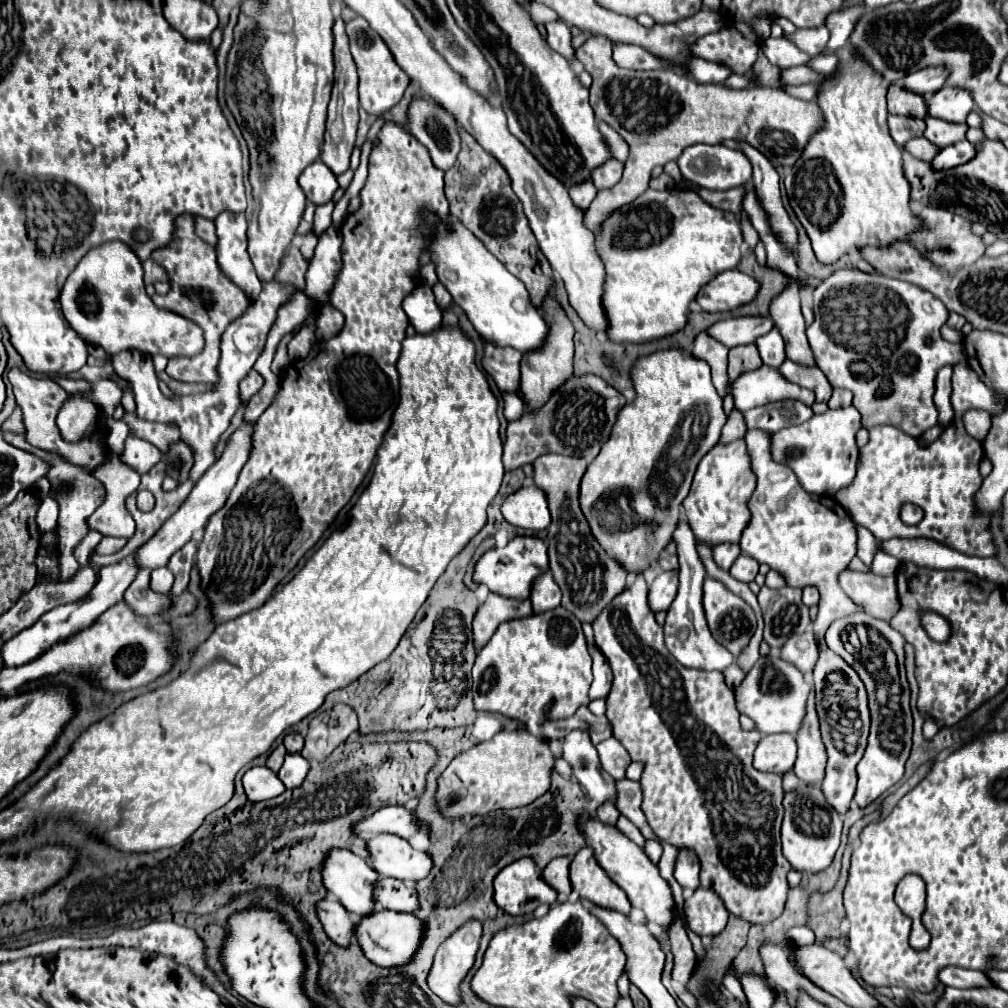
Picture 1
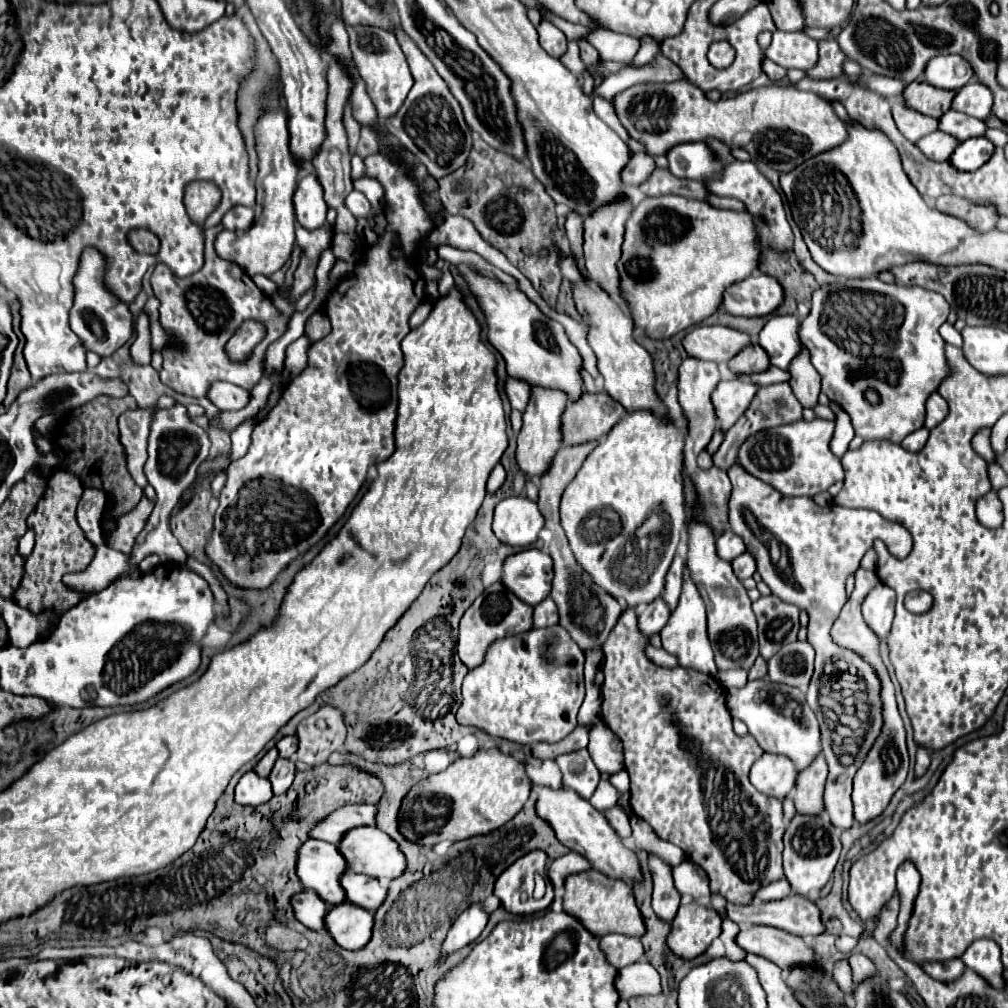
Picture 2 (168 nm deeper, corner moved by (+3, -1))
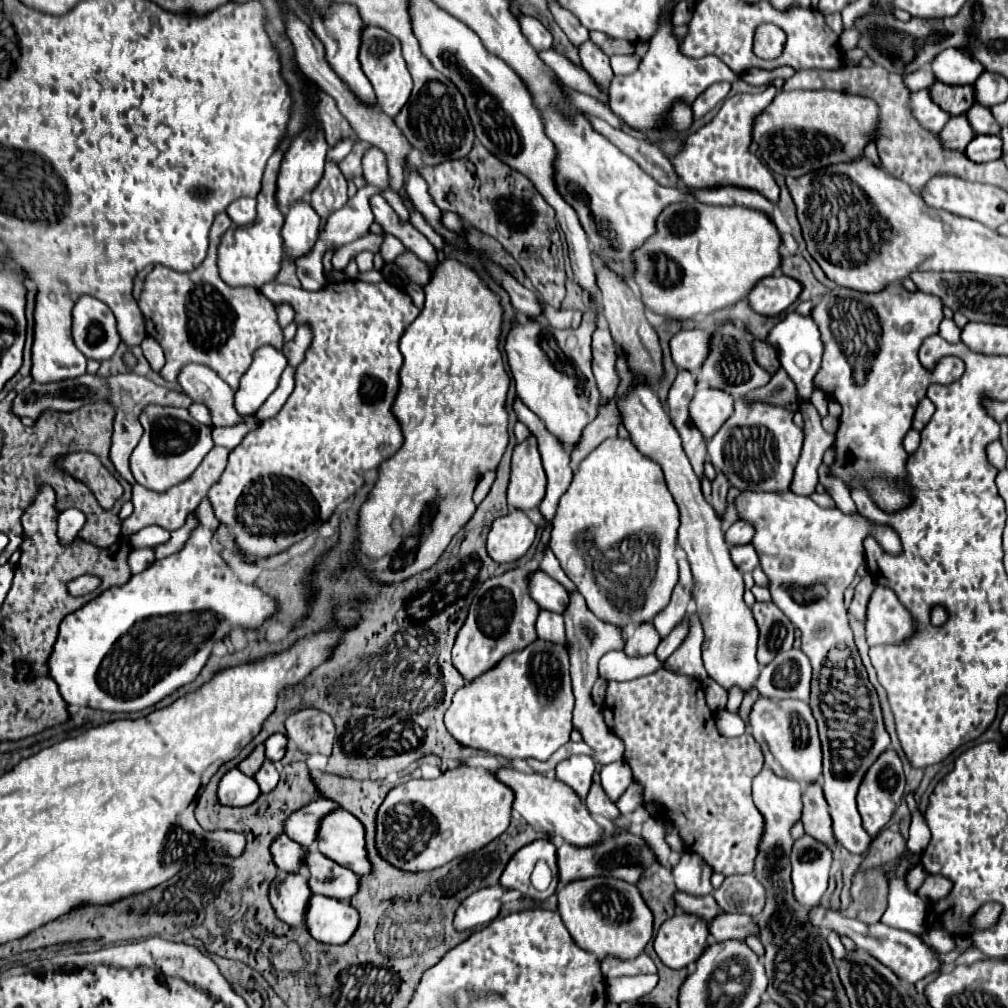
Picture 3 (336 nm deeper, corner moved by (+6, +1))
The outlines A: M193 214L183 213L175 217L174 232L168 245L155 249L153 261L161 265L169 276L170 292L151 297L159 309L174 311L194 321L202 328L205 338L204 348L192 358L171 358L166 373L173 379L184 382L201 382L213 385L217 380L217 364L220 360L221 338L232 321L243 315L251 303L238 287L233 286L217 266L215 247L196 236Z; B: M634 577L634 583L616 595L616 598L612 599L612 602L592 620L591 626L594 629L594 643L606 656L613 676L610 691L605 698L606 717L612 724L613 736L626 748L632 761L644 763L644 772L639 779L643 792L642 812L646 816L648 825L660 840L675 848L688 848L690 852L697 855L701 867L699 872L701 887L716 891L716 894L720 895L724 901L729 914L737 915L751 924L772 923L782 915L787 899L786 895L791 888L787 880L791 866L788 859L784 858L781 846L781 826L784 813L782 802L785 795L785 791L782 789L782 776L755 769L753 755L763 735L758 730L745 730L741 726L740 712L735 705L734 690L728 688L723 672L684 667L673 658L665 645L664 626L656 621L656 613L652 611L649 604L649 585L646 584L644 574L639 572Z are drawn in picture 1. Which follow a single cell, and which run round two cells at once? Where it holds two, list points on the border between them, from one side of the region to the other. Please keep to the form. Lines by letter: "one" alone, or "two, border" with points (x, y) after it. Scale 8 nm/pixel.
A: one
B: one

